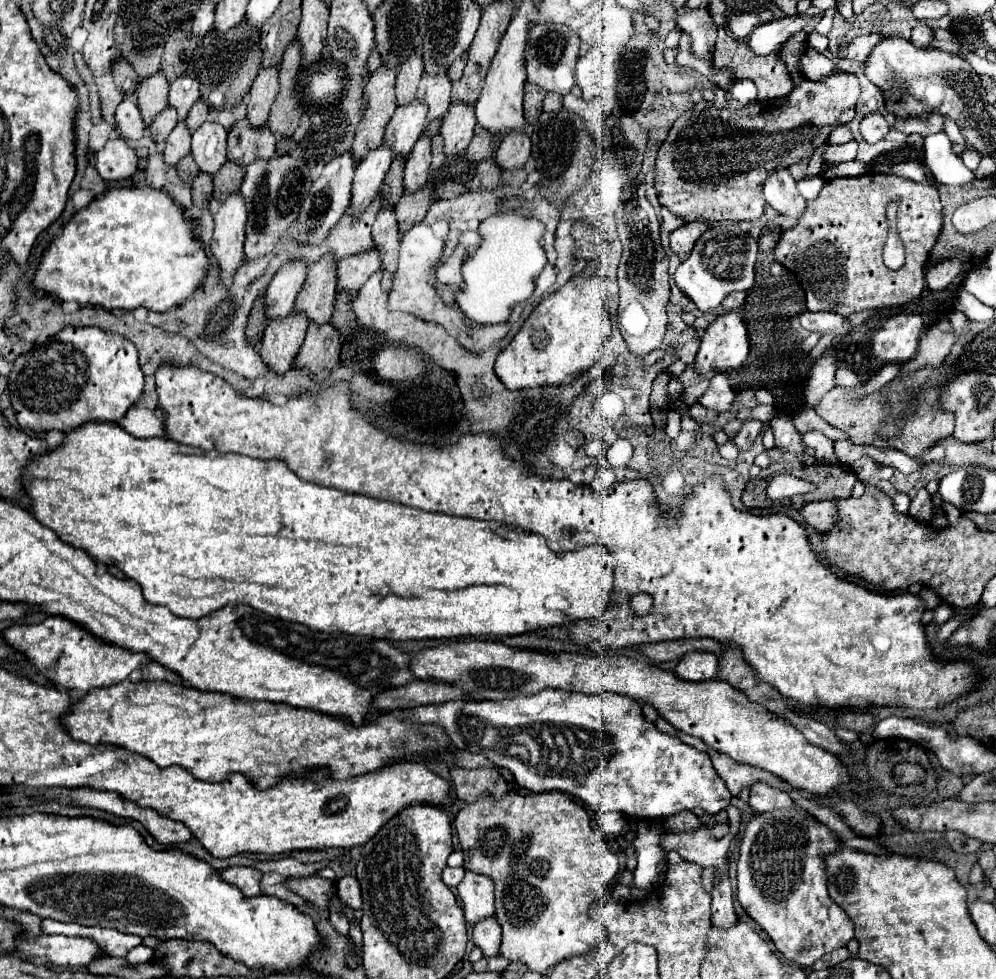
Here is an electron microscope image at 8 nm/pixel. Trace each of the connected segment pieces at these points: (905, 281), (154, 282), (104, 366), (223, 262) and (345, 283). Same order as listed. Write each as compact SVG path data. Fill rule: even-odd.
M864 174L856 178L836 178L826 180L816 200L808 202L806 212L800 222L786 230L774 248L776 260L792 270L801 283L806 297L807 309L812 312L832 310L840 316L850 316L854 312L886 306L902 306L920 296L924 288L924 264L942 228L942 204L940 194L934 186L918 184L908 178L886 176L886 174ZM900 200L898 230L906 246L906 264L900 270L890 270L882 262L882 248L888 238L886 206L888 202Z
M144 186L144 188L114 188L114 190L108 190L100 196L96 196L86 208L78 210L72 220L62 228L62 234L50 244L50 250L44 254L38 270L34 272L34 278L32 278L32 288L38 290L38 292L44 292L44 294L50 294L54 296L56 300L62 300L62 302L68 302L68 300L74 300L78 302L80 306L100 306L100 308L108 308L108 310L136 310L140 306L144 306L146 310L154 310L154 312L164 312L168 308L174 308L178 306L180 302L188 300L194 290L200 286L202 278L206 276L208 272L208 266L210 266L210 260L202 248L200 242L196 242L192 238L192 228L194 228L194 222L188 222L184 218L184 210L180 206L174 204L174 200L162 192L162 190L154 190L150 186Z
M64 328L46 344L18 356L8 376L8 392L12 408L16 412L16 420L22 430L32 432L70 432L90 420L120 422L128 408L142 396L142 388L144 376L138 364L138 352L134 344L120 334L110 334L98 328Z
M240 192L230 194L226 200L218 204L218 212L214 214L214 236L210 242L210 250L220 268L220 282L228 290L232 286L236 270L244 260L244 226L246 226L246 206Z
M370 250L364 254L356 254L350 258L344 258L336 264L336 292L352 294L362 288L362 284L380 270L380 254L378 250Z

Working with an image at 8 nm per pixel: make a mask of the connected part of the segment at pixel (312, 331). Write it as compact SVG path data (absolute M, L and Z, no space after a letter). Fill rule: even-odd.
M328 322L324 326L312 324L308 328L306 340L294 360L296 368L308 368L308 374L314 378L320 378L328 370L332 370L338 364L340 358L342 340L338 330Z

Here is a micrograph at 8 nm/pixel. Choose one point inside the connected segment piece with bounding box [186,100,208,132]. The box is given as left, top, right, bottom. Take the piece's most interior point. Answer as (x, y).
(197, 116)

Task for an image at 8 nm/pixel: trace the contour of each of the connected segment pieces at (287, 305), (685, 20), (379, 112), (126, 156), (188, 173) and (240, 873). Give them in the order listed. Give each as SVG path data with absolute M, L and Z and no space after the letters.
M288 262L284 264L276 276L272 278L264 302L266 302L266 318L278 320L292 312L296 294L300 292L306 278L304 262Z
M706 8L696 10L676 10L676 24L680 30L688 32L692 38L692 52L698 58L712 60L716 42L716 24Z
M380 66L366 84L366 112L364 120L358 126L356 140L352 146L354 162L360 164L370 150L382 144L384 128L396 110L394 102L394 82L396 72L392 68Z
M124 138L108 140L106 146L96 152L96 170L106 182L130 178L136 172L136 166L138 156Z
M186 156L184 160L180 160L178 164L178 174L184 182L192 182L198 174L198 168L196 168L196 162L192 160L192 156Z
M230 866L230 868L226 868L224 872L220 872L220 876L222 876L226 882L238 886L244 896L254 898L254 896L260 894L260 878L262 878L262 872L258 872L258 870L254 870L254 868Z

